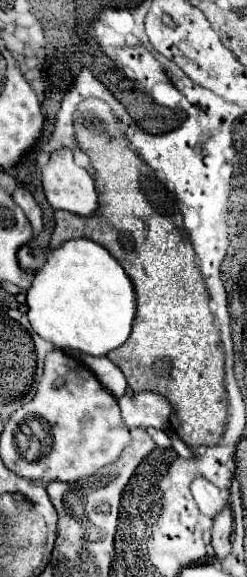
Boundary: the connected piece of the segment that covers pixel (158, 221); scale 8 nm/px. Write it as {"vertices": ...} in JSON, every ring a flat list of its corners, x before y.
{"vertices":[[99,99,81,101,73,113,73,125,77,145,85,149,85,153,91,159,91,165,95,167,99,211,91,217,81,217,69,211,55,211,53,239,46,248,32,250,33,262,29,268,39,269,39,265,45,263,43,255,57,243,65,243,69,239,87,237,105,245,105,249,109,249,109,253,115,255,117,261,125,267,137,293,137,323,133,325,133,335,129,337,129,343,123,343,121,347,117,347,117,351,111,351,107,357,123,371,133,391,149,389,169,399,173,409,171,429,189,447,215,445,223,435,227,417,227,393,223,387,223,347,219,331,213,323,213,313,209,311,201,271,195,267,195,251,191,247,189,237,183,237,185,233,183,215,175,203,175,195,163,183,159,185,159,179,155,177,153,169,129,149,123,131,117,127,117,117,103,101]]}

